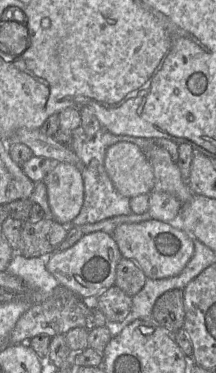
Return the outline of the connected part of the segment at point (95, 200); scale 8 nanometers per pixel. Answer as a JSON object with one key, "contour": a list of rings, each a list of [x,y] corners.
{"contour":[[[101,129],[93,137],[89,137],[81,130],[72,131],[70,149],[82,161],[82,177],[84,183],[84,202],[78,216],[71,222],[72,226],[97,223],[115,216],[129,215],[132,213],[130,208],[130,198],[125,197],[114,188],[105,167],[104,160],[106,150],[113,144],[126,141],[137,145],[141,151],[151,149],[152,146],[165,148],[171,155],[172,160],[177,162],[178,144],[166,138],[143,138],[129,135],[114,135],[106,129]]]}

